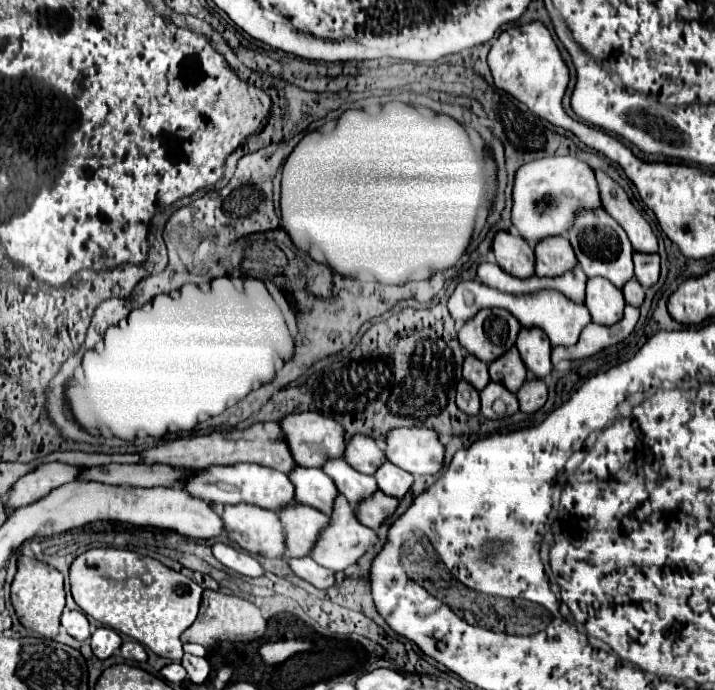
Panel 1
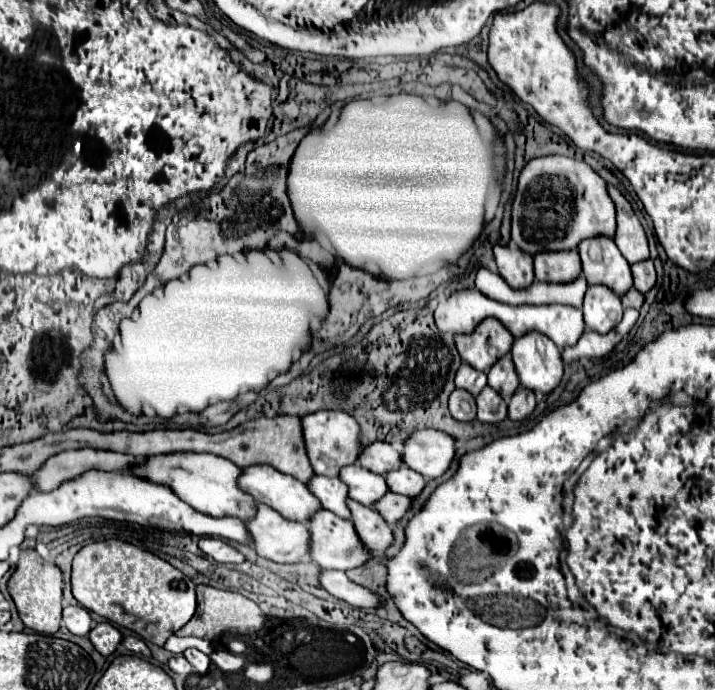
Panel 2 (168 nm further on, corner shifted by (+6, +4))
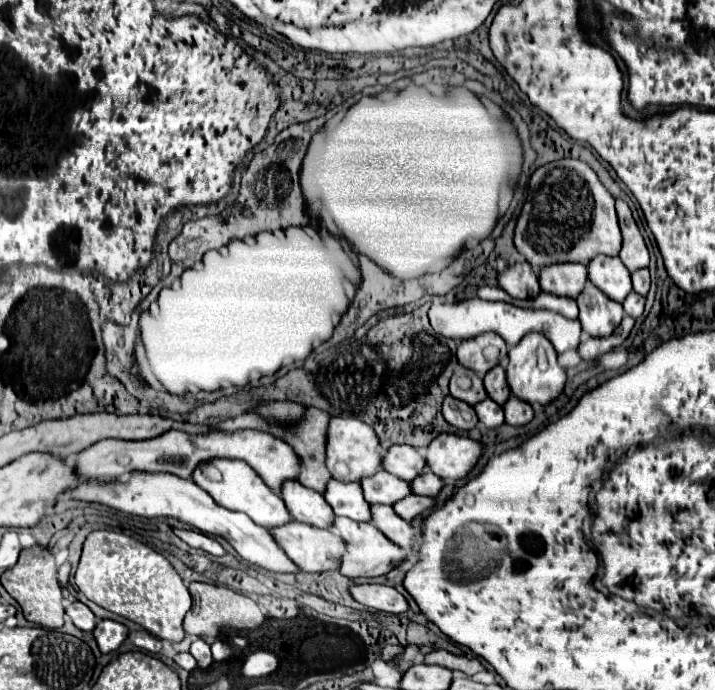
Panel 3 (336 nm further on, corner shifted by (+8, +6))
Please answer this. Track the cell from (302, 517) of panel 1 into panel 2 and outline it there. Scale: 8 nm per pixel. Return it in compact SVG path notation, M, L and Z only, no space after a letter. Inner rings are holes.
M320 508L312 518L304 522L304 526L310 530L310 560L316 562L322 568L334 568L334 570L348 570L362 566L372 554L364 550L358 534L354 532L354 526L350 520L342 520L330 510Z

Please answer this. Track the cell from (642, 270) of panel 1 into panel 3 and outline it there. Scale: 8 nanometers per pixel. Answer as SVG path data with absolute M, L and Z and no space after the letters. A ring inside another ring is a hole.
M648 268L636 270L632 272L632 284L634 284L634 292L638 292L640 296L646 296L650 290L650 274Z

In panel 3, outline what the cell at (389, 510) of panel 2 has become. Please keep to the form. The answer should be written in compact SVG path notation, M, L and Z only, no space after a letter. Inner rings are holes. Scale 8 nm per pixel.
M410 494L406 496L404 500L400 500L394 510L408 522L412 522L416 516L422 516L426 510L430 510L436 502L428 496L416 496L416 494Z

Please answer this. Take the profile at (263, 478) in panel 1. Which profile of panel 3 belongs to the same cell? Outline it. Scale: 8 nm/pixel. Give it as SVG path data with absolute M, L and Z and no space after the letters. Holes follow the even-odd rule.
M286 482L280 496L286 502L290 514L298 522L312 524L316 528L332 528L334 512L322 494L312 492L308 488L304 488L302 484Z

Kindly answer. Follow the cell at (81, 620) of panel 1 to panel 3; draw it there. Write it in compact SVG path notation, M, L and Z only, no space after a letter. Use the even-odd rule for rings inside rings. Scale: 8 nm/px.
M70 602L70 604L66 604L66 614L72 618L72 622L80 628L80 630L84 630L84 632L90 632L90 630L94 630L94 626L96 626L96 616L94 616L94 612L86 606L86 604L82 604L82 602Z

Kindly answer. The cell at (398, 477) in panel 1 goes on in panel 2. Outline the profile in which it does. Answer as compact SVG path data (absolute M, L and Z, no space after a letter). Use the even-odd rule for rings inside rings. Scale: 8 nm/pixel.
M402 466L402 468L386 474L386 484L390 486L390 492L394 492L394 494L418 496L424 488L424 478L420 474L416 474L414 470Z

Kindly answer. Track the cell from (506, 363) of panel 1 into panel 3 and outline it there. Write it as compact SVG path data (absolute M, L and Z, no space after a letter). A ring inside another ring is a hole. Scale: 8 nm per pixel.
M496 366L492 368L486 376L484 376L484 388L488 392L488 396L496 402L496 404L504 404L510 396L510 388L508 388L508 382L506 382L506 372L502 366Z

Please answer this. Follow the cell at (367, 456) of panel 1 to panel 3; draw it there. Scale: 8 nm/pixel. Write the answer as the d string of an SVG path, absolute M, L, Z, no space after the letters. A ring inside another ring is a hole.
M392 446L384 456L382 464L384 470L396 474L406 482L412 482L416 476L420 476L424 472L424 466L426 466L424 456L412 446Z

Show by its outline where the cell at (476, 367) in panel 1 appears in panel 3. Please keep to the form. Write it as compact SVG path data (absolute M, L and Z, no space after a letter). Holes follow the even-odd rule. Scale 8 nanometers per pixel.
M462 370L460 376L452 376L450 380L450 394L462 402L468 402L470 406L478 404L486 398L486 390L482 384L482 378L476 372Z

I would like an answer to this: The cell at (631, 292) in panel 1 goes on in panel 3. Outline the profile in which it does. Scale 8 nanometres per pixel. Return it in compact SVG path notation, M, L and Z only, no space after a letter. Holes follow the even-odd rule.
M630 292L630 294L626 296L626 300L622 302L622 306L624 306L624 312L626 312L628 316L638 318L638 316L642 316L642 312L644 312L644 296L640 296L640 294L636 294L636 292Z

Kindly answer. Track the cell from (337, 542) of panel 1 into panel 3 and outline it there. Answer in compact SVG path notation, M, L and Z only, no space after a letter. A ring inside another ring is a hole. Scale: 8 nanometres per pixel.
M374 504L372 506L372 524L386 534L392 542L396 542L398 546L410 550L414 544L414 530L412 524L402 520L392 506L384 506L384 504Z

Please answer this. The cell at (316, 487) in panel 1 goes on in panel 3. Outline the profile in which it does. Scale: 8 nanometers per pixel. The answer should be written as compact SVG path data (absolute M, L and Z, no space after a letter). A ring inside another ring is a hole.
M330 480L326 492L324 492L326 502L332 506L336 516L346 516L350 520L358 522L368 522L372 520L370 514L370 504L362 496L362 486L356 482L338 482Z

